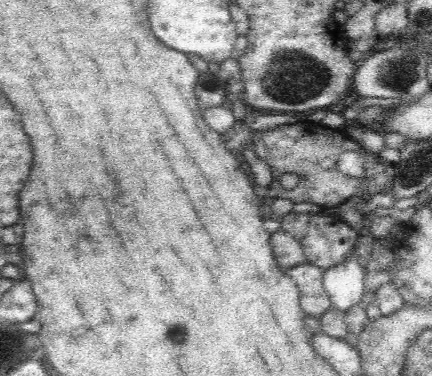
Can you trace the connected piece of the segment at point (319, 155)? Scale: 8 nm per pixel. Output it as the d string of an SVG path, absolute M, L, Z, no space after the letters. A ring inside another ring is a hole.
M237 117L237 122L230 131L222 135L227 149L241 161L245 171L249 171L249 179L253 181L253 189L258 197L264 197L268 201L277 197L289 199L295 203L315 203L325 209L335 207L339 203L347 201L350 197L361 193L361 198L369 198L374 194L391 192L396 175L395 165L386 163L379 155L371 155L363 146L356 143L353 137L341 130L329 129L325 125L317 125L311 121L305 123L293 123L293 125L277 125L267 131L255 132L248 125L248 117ZM251 142L254 145L258 160L269 165L272 182L262 188L255 182L252 167L244 159L243 145ZM344 151L357 151L365 161L365 177L347 177L337 170L337 161ZM286 173L296 173L299 176L298 184L293 189L285 189L280 182Z

